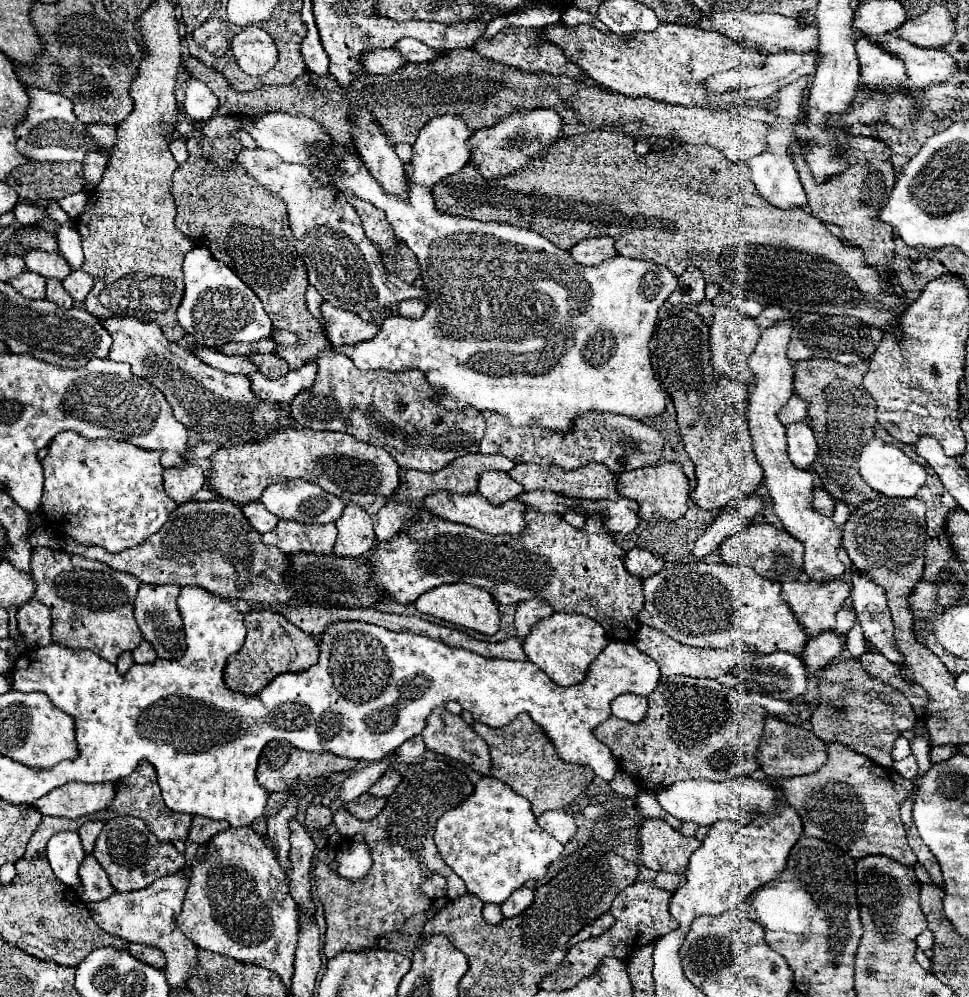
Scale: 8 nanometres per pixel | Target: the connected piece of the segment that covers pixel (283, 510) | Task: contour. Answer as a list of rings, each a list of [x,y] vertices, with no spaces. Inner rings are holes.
[[[282,480],[278,484],[272,484],[264,490],[260,502],[278,518],[286,518],[286,520],[296,520],[302,524],[328,524],[334,522],[340,512],[344,510],[344,502],[328,492],[324,492],[320,486],[310,484],[306,480]]]

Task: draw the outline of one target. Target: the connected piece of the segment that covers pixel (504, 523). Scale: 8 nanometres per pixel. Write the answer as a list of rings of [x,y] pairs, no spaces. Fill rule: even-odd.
[[[438,490],[432,496],[424,498],[424,506],[422,508],[426,512],[430,512],[432,516],[446,518],[446,520],[458,522],[458,524],[466,524],[470,528],[476,528],[476,530],[488,532],[488,534],[518,534],[518,532],[522,532],[526,528],[526,520],[524,520],[526,506],[522,506],[518,500],[492,504],[480,492],[468,494],[468,496],[460,496],[460,494],[450,494],[450,492]]]

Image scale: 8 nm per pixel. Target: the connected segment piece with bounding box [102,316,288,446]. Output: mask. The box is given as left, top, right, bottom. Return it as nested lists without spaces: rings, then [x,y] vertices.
[[[112,316],[102,324],[112,336],[108,360],[128,362],[132,366],[132,374],[154,384],[170,402],[176,420],[180,420],[188,430],[194,430],[202,442],[220,442],[222,446],[256,442],[270,434],[270,430],[266,430],[268,422],[288,416],[282,408],[272,408],[272,404],[256,400],[246,376],[208,368],[206,364],[200,364],[190,350],[166,340],[156,322]]]

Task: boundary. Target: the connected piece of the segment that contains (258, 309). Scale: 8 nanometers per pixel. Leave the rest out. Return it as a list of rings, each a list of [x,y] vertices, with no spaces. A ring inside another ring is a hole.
[[[194,248],[184,260],[186,292],[178,308],[182,328],[196,338],[200,346],[220,348],[228,342],[256,342],[272,334],[272,322],[258,296],[230,270],[216,260],[208,248]]]

